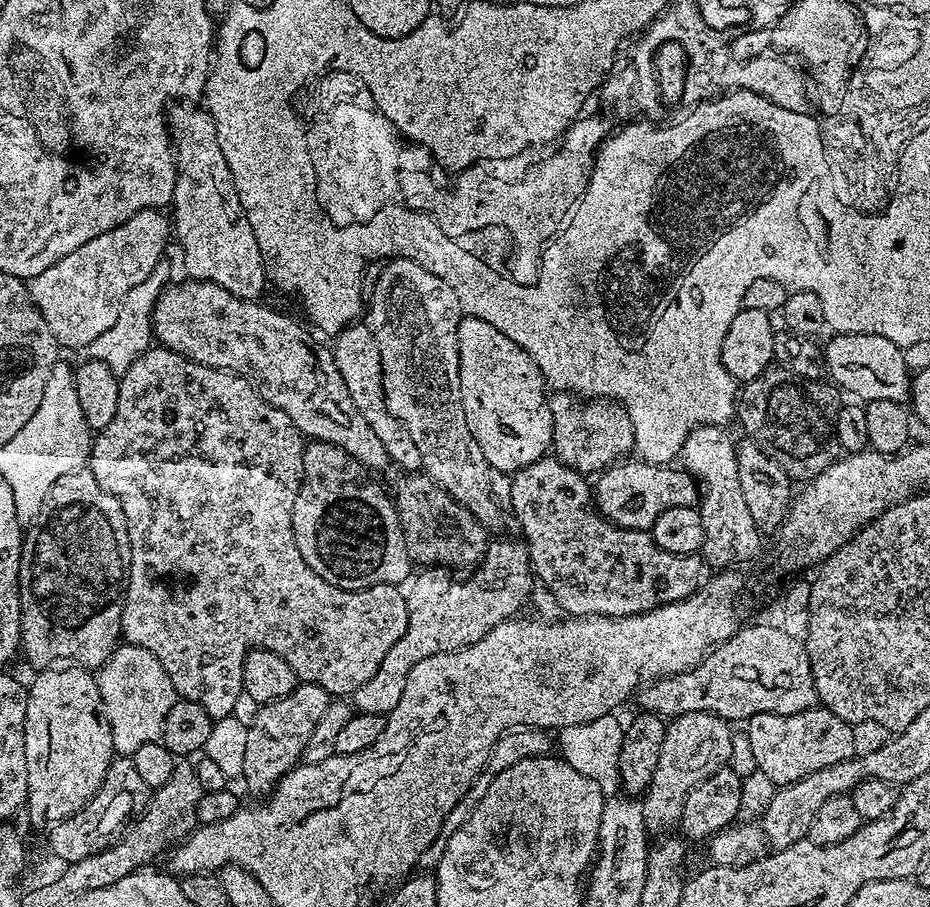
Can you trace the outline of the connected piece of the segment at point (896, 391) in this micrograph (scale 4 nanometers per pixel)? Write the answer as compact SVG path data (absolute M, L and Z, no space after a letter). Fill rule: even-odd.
M845 332L831 337L829 344L823 345L824 367L831 383L845 393L853 392L860 402L869 400L909 399L912 391L912 376L908 372L908 364L904 361L905 353L890 338L882 338L878 334L858 334Z

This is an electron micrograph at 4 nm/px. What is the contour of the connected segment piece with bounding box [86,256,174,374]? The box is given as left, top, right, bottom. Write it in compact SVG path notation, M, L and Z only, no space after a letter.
M169 257L159 260L154 266L154 270L147 275L147 278L134 286L131 290L126 290L122 296L119 306L116 308L118 314L117 321L109 330L106 330L101 337L94 338L94 342L88 344L86 354L89 359L106 363L112 371L120 374L129 368L145 349L151 347L152 334L152 310L156 300L160 297L164 288L173 281L174 270Z

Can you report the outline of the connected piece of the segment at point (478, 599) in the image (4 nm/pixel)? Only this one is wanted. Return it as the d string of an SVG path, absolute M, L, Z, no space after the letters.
M493 539L482 563L471 574L465 575L468 577L464 581L439 566L425 567L411 577L406 588L406 634L402 634L402 638L394 642L390 654L382 658L382 666L378 666L374 678L352 693L350 704L356 712L387 717L394 706L398 706L402 690L406 690L406 678L418 662L434 654L457 652L470 646L478 642L478 638L486 638L494 626L519 613L516 611L527 602L532 592L534 573L528 559L528 545L516 540Z

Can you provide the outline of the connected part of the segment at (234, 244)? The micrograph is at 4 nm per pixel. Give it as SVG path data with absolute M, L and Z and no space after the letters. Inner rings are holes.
M169 107L166 112L172 151L176 157L176 181L170 216L174 221L175 243L176 240L180 243L180 252L184 255L184 268L188 271L185 273L191 279L205 280L214 286L220 286L239 300L256 300L264 288L264 255L258 250L258 238L254 238L254 230L250 230L250 222L240 205L226 154L222 154L222 148L218 146L218 130L214 118L203 107L175 107Z

